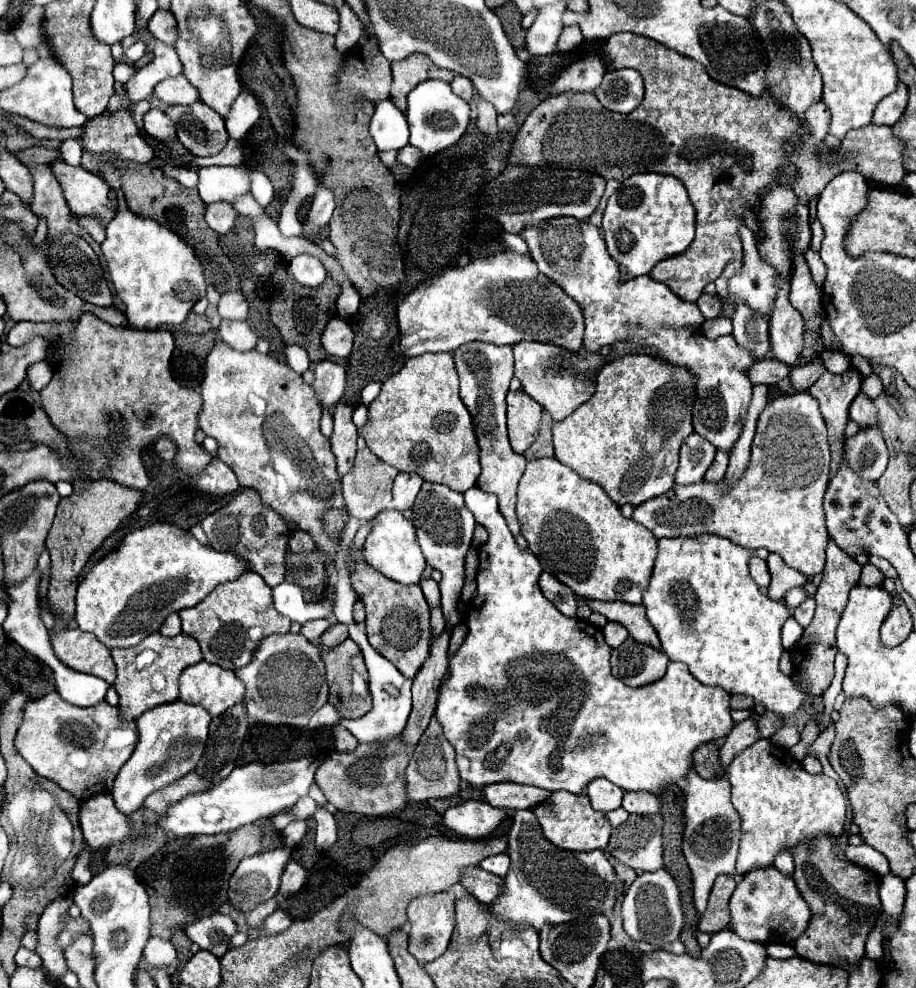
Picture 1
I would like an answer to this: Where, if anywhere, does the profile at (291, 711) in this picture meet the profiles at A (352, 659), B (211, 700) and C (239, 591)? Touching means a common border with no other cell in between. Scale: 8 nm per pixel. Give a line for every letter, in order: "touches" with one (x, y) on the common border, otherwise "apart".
A: touches (325, 674)
B: touches (244, 685)
C: touches (256, 647)

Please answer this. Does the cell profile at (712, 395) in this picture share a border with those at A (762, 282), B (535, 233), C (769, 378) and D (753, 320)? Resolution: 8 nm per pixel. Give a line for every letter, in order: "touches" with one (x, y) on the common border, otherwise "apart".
A: apart
B: touches (658, 328)
C: touches (747, 372)
D: touches (742, 346)

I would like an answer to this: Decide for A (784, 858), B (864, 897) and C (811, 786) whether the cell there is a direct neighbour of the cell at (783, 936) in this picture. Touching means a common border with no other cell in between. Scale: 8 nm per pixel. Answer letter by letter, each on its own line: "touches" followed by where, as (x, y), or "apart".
A: touches (781, 872)
B: touches (806, 904)
C: touches (758, 869)

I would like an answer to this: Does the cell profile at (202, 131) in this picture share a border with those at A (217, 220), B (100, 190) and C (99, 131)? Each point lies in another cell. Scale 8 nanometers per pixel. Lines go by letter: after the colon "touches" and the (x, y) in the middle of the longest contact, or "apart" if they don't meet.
A: apart
B: apart
C: apart

